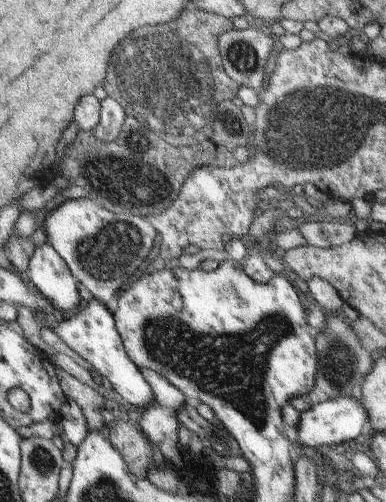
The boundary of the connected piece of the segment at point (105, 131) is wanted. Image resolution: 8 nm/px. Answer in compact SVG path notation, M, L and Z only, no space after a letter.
M106 97L101 101L101 114L98 126L92 131L94 136L102 142L110 142L116 140L123 130L122 124L126 122L124 118L127 116L124 108L120 106L119 101L115 97Z

